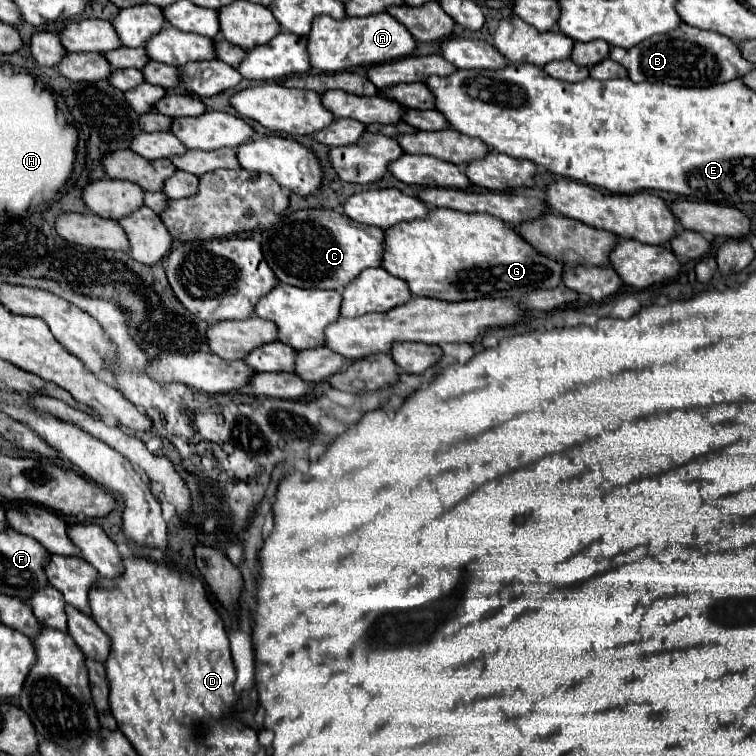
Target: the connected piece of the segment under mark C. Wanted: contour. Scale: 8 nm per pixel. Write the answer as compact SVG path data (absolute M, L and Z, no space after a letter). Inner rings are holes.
M298 210L260 230L262 254L274 276L298 288L342 290L362 270L378 268L384 248L384 232L376 226L354 224L338 212Z

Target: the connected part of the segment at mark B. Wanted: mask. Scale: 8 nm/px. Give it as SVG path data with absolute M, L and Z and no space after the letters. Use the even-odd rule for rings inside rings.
M682 24L666 34L656 34L630 50L610 48L610 60L622 64L628 70L632 82L666 82L672 86L712 86L714 82L728 82L750 72L754 64L742 58L738 46L716 32L692 28Z

